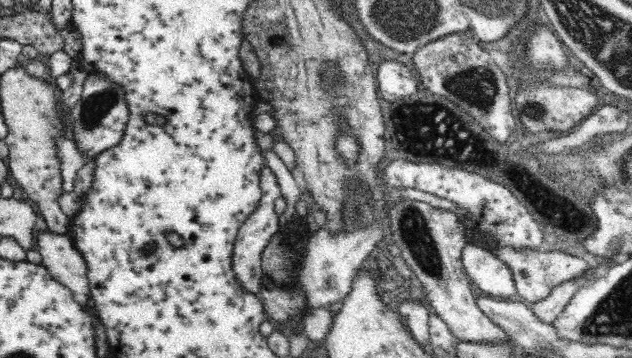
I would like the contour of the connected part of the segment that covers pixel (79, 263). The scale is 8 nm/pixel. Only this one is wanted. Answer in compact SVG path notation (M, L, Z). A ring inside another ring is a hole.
M49 229L39 230L35 234L35 242L43 265L51 276L66 286L78 303L85 305L87 295L91 296L86 277L88 272L83 257L73 246L70 237L66 233L59 234Z

